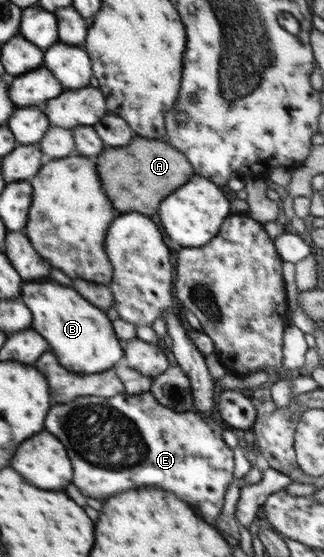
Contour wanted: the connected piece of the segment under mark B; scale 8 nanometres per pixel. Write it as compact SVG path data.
M53 280L27 282L22 290L23 302L33 312L32 328L49 342L59 362L73 374L99 374L117 367L126 356L124 343L114 330L105 310L83 298L79 290Z

